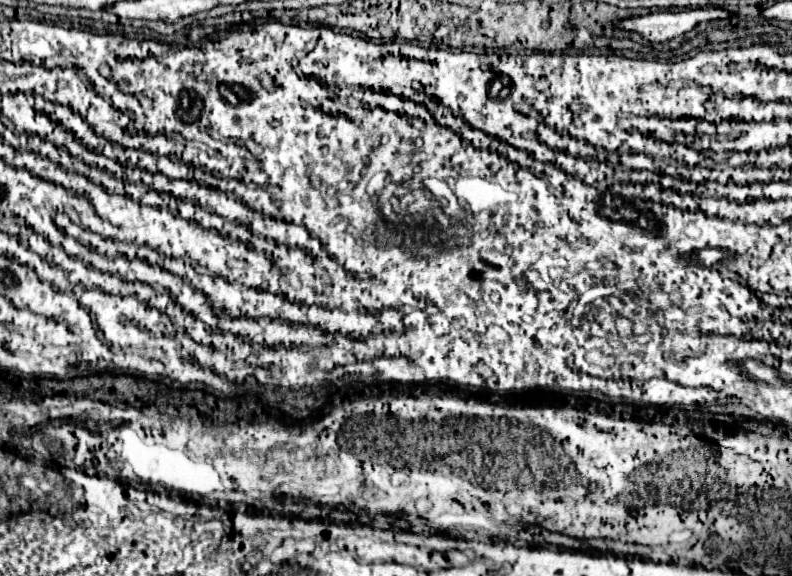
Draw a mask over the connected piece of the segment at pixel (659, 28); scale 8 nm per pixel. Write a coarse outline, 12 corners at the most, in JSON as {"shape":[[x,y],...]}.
{"shape":[[724,8],[650,12],[614,22],[650,42],[688,34],[700,22],[728,20]]}

